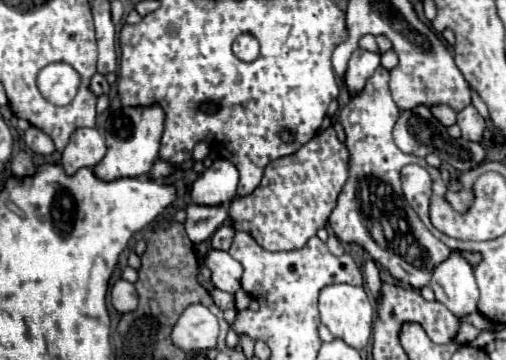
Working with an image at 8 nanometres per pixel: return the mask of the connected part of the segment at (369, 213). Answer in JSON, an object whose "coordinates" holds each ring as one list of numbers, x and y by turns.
{"coordinates":[[381,67,373,73,371,81,367,81,363,93,341,109,341,125,347,135,345,147,349,149,349,179,337,197,329,225,339,241,359,243,375,261,389,269,395,279,421,289,429,283,433,269,447,259,451,249,425,229,403,197,399,175,403,165,417,163,431,175,439,175,439,169,429,167,425,159,403,153,395,145,391,131,399,113,401,111,389,93,389,71]]}

